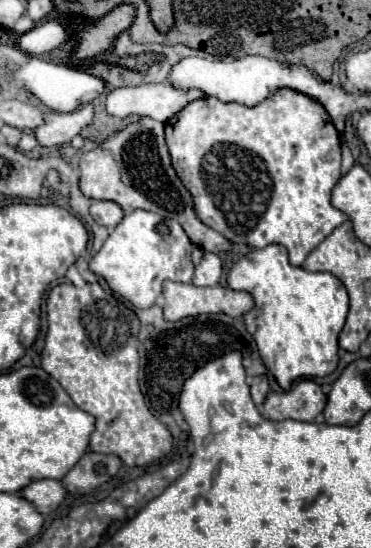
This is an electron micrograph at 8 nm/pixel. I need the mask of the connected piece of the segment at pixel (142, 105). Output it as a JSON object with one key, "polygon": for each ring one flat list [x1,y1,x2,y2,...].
{"polygon":[[159,82,159,84,115,88,107,94,105,106,107,112,117,118,137,114,137,116,149,116,159,122,167,122,183,106,203,96,205,92,199,88,181,90,169,82]]}

